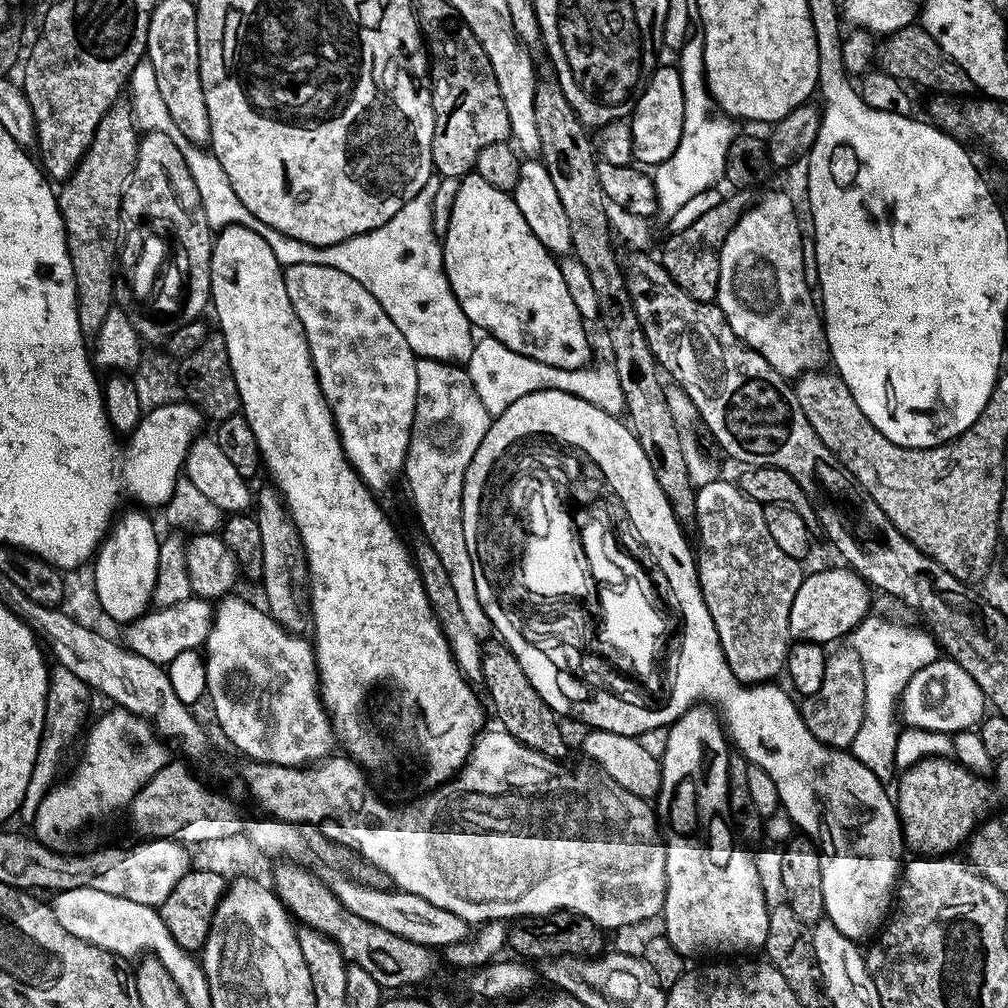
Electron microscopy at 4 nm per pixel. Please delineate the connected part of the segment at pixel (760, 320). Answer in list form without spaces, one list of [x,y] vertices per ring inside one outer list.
[[[772,192],[761,200],[759,197],[747,212],[740,215],[720,251],[715,303],[724,312],[730,330],[738,334],[743,344],[762,354],[773,370],[785,378],[799,378],[805,372],[823,369],[830,360],[822,312],[803,273],[802,240],[800,220],[791,198],[784,192]]]

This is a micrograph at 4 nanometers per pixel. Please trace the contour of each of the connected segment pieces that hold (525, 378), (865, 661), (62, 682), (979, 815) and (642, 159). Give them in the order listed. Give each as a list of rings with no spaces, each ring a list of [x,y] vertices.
[[[483,335],[480,339],[473,343],[466,367],[470,382],[474,390],[478,390],[478,398],[482,398],[482,406],[486,406],[489,417],[501,416],[510,410],[510,406],[514,406],[514,402],[518,402],[518,398],[526,398],[526,394],[542,390],[562,390],[566,394],[574,394],[582,398],[582,402],[590,402],[590,406],[598,406],[598,410],[606,410],[614,417],[619,417],[625,411],[622,386],[618,382],[616,367],[610,362],[593,363],[582,368],[546,366],[546,362],[526,358],[526,354],[510,350],[510,346],[490,335]]]
[[[872,614],[850,633],[850,647],[858,654],[862,662],[862,674],[866,678],[864,717],[862,726],[858,726],[858,734],[854,734],[850,751],[858,758],[858,762],[862,762],[862,766],[866,766],[866,770],[888,782],[897,771],[896,743],[900,737],[898,728],[892,725],[894,705],[899,701],[900,693],[910,682],[910,678],[914,678],[914,674],[922,670],[922,666],[930,666],[930,662],[938,658],[938,645],[927,630],[907,628],[904,624],[882,620]]]
[[[55,665],[48,677],[46,718],[44,719],[43,738],[39,744],[39,754],[31,771],[26,794],[20,803],[18,820],[28,826],[35,825],[38,806],[42,806],[42,798],[55,785],[57,774],[62,766],[64,756],[77,736],[88,712],[89,687],[66,668]]]
[[[927,756],[917,764],[903,769],[895,781],[894,803],[896,813],[900,816],[900,831],[904,834],[904,843],[913,853],[920,856],[946,856],[955,853],[956,847],[963,845],[976,831],[978,825],[989,815],[988,799],[992,792],[988,789],[987,779],[981,778],[975,772],[969,772],[955,759],[942,756]]]
[[[657,67],[648,80],[643,94],[638,98],[636,109],[632,111],[630,123],[634,134],[635,163],[640,166],[653,164],[659,166],[668,163],[670,154],[678,150],[682,138],[684,121],[684,103],[682,102],[682,78],[679,67]]]

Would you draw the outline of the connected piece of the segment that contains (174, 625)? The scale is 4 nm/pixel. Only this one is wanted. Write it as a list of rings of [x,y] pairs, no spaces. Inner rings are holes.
[[[193,596],[177,605],[147,611],[125,627],[122,640],[136,655],[167,666],[178,654],[195,651],[207,643],[214,616],[215,609],[209,601]]]

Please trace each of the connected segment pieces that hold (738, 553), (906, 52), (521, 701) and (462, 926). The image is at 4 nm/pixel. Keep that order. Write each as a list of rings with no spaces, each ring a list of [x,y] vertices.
[[[723,478],[711,480],[696,488],[696,523],[694,525],[700,545],[695,545],[696,573],[702,586],[702,594],[706,598],[706,606],[710,610],[710,618],[714,622],[714,630],[718,630],[718,642],[722,646],[722,654],[728,663],[728,669],[743,684],[767,684],[777,679],[776,675],[785,671],[788,662],[790,637],[790,610],[794,596],[802,586],[805,569],[801,561],[790,558],[774,542],[770,530],[766,530],[764,505],[754,502],[754,498],[746,498],[742,494],[739,483]]]
[[[911,24],[903,27],[902,30],[892,32],[883,43],[878,52],[879,67],[897,79],[912,78],[916,83],[926,88],[936,88],[932,90],[950,98],[968,98],[977,93],[970,74],[952,60],[944,57],[938,42],[930,37],[923,25]]]
[[[488,642],[481,651],[482,688],[488,691],[492,699],[492,708],[500,719],[499,727],[508,732],[518,742],[530,746],[530,750],[538,750],[538,754],[546,754],[546,758],[560,762],[565,759],[568,744],[564,741],[564,732],[560,729],[561,717],[546,702],[542,702],[542,694],[534,686],[530,686],[530,678],[518,666],[518,658],[503,642]]]
[[[325,871],[322,879],[350,914],[358,914],[358,918],[366,918],[366,922],[374,922],[374,926],[382,926],[382,930],[390,930],[390,934],[398,934],[398,938],[424,944],[433,950],[443,950],[448,944],[463,944],[469,939],[467,920],[458,918],[458,914],[450,914],[450,910],[442,910],[442,906],[434,906],[434,902],[426,902],[426,898],[418,898],[418,894],[399,890],[383,892],[383,887],[362,886],[340,872]]]

